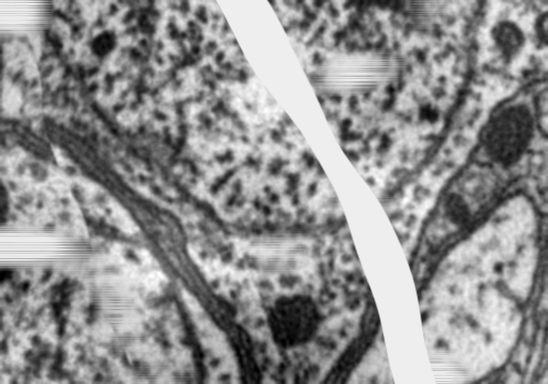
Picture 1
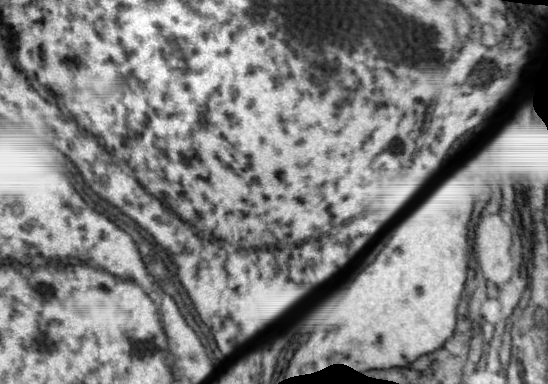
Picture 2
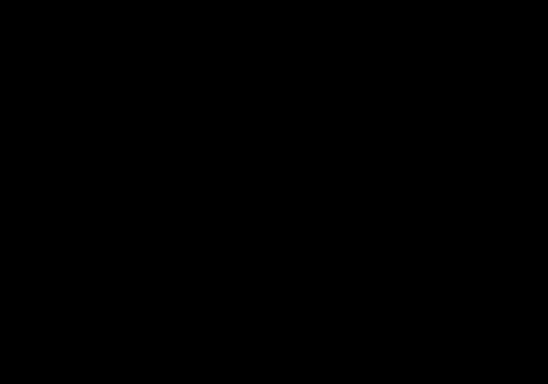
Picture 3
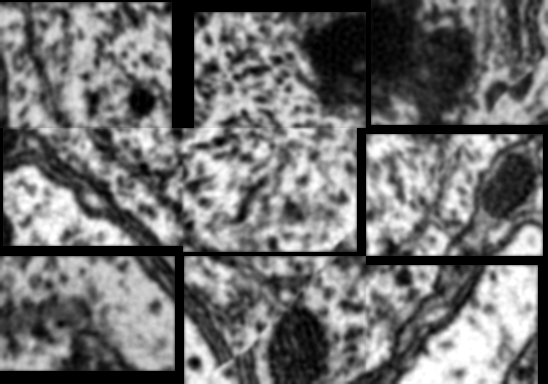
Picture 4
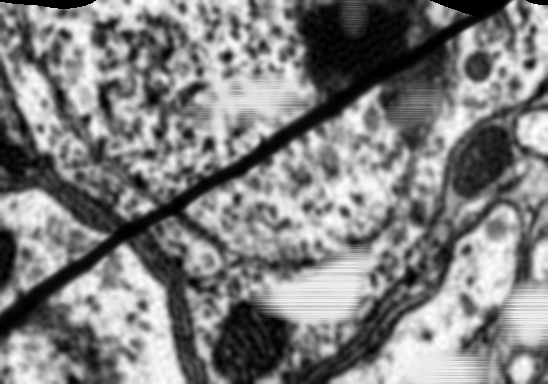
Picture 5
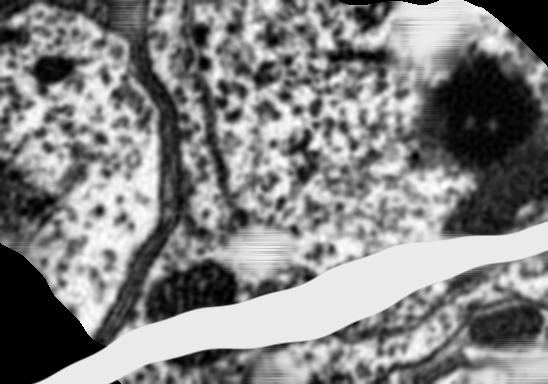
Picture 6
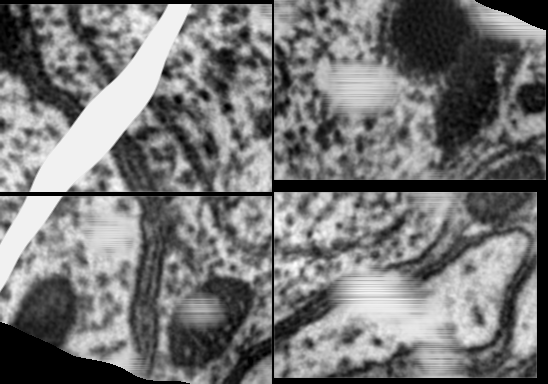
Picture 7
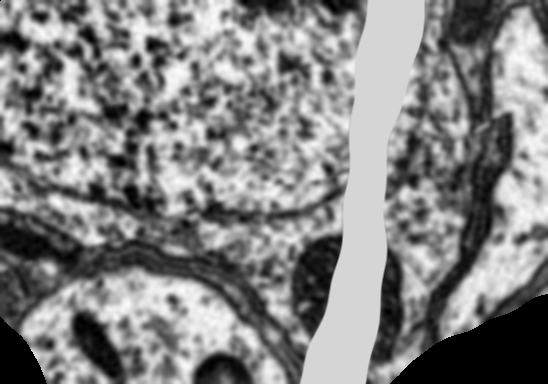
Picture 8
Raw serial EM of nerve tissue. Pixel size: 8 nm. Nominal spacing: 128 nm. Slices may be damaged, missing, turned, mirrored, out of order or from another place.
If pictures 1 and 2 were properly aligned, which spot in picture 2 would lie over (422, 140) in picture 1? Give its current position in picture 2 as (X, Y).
(388, 169)

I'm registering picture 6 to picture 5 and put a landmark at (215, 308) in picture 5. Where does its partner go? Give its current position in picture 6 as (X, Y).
(194, 258)

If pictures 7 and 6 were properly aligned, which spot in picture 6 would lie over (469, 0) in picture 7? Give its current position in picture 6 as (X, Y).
(542, 108)

